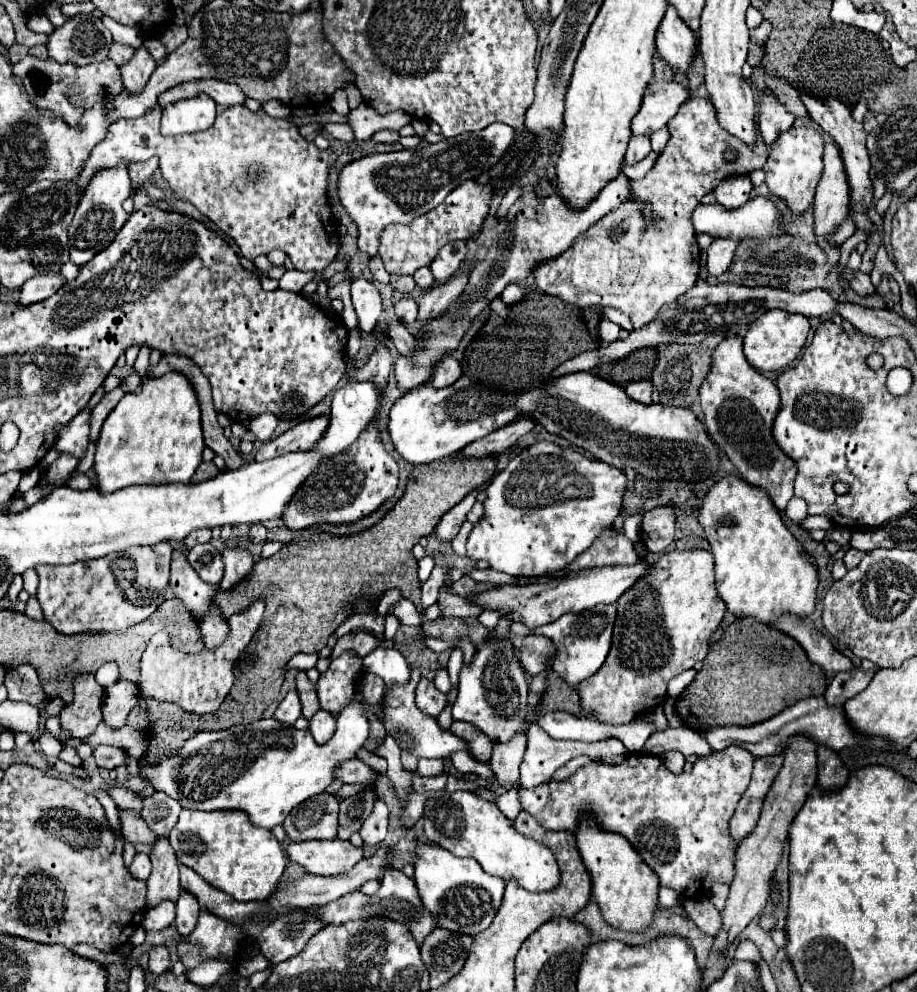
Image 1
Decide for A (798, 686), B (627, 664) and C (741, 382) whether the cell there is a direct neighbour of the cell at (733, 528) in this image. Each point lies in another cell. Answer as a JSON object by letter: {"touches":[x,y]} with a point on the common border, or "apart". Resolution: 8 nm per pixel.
{"A":{"touches":[754,619]},"B":{"touches":[714,580]},"C":{"touches":[762,488]}}

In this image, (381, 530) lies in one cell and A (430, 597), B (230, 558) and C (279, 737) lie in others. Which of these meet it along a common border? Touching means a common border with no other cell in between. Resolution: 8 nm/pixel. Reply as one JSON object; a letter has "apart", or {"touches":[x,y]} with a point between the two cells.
{"A":{"touches":[420,597]},"B":{"touches":[239,582]},"C":{"touches":[211,730]}}

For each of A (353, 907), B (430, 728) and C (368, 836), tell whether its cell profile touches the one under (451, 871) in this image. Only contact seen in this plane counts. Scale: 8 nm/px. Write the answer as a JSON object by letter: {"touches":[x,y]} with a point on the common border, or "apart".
{"A":{"touches":[424,904]},"B":"apart","C":"apart"}

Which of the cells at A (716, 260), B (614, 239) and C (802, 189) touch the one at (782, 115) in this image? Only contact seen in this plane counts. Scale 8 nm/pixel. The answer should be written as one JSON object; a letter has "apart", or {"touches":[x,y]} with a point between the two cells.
{"A":"apart","B":{"touches":[763,142]},"C":{"touches":[778,137]}}

